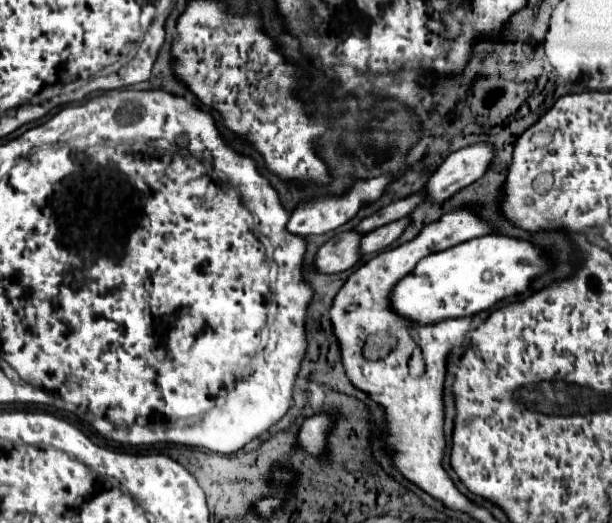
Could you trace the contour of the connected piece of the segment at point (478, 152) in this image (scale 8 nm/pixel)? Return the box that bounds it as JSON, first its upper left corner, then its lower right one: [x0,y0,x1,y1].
[426,141,496,203]

